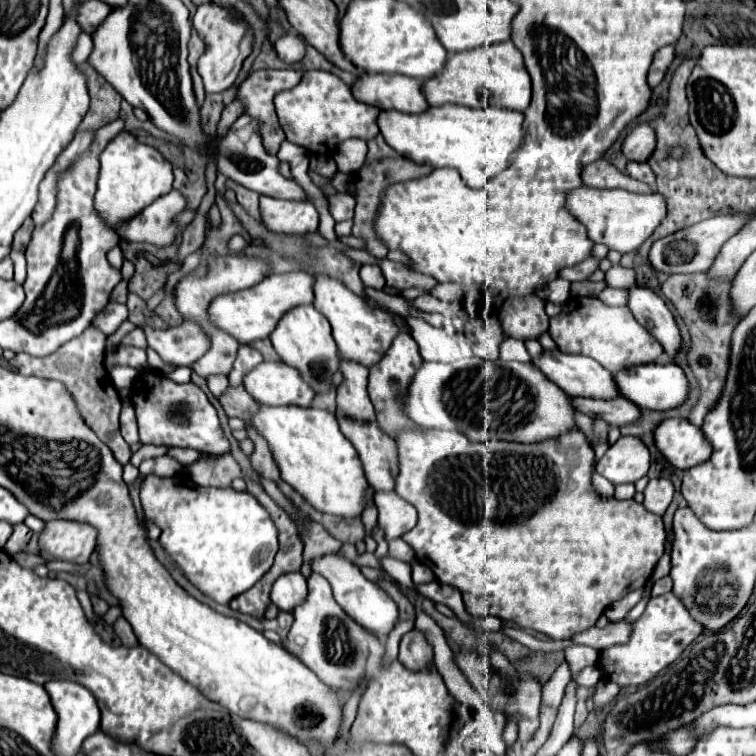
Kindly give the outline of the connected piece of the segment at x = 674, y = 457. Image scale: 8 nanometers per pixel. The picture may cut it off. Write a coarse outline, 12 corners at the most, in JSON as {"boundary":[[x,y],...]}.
{"boundary":[[664,420],[654,440],[682,470],[712,456],[712,444],[688,420]]}

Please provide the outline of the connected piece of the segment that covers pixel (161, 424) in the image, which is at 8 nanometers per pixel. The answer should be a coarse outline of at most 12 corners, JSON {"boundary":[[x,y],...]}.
{"boundary":[[144,372],[132,386],[142,444],[230,452],[196,384]]}

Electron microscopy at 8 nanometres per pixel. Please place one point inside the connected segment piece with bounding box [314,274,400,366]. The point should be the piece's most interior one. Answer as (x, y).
(361, 333)

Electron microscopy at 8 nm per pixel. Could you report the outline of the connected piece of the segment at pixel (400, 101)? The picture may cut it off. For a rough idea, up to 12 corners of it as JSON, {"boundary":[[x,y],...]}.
{"boundary":[[364,74],[356,98],[380,110],[428,110],[422,84],[402,74]]}

